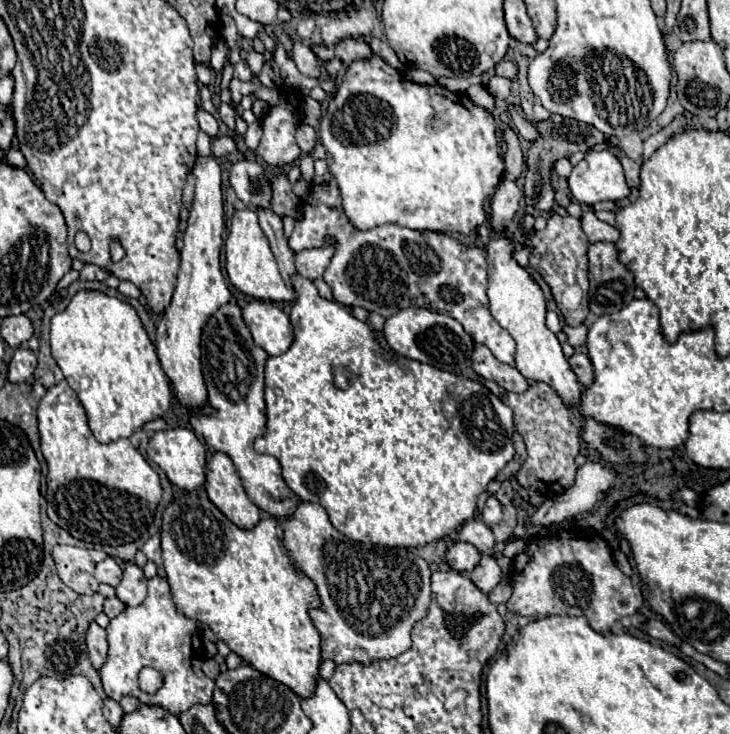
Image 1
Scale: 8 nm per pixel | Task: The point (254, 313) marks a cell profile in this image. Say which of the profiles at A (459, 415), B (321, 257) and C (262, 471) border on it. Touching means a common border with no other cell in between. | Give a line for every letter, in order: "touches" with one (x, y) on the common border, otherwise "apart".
A: touches (292, 339)
B: apart
C: touches (251, 333)

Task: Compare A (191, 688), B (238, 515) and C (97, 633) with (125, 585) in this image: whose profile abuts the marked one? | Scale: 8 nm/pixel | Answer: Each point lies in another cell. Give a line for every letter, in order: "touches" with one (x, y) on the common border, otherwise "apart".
A: touches (143, 599)
B: apart
C: apart

